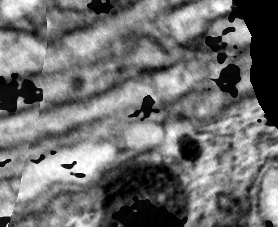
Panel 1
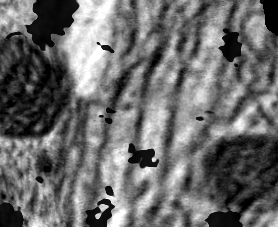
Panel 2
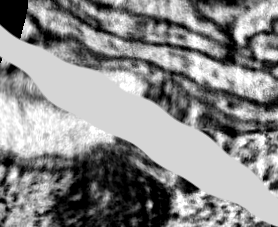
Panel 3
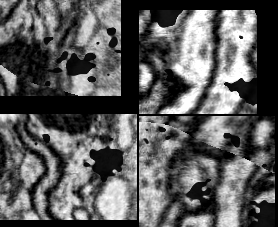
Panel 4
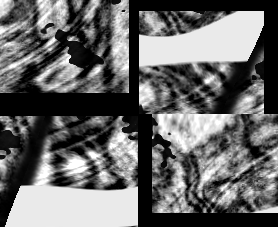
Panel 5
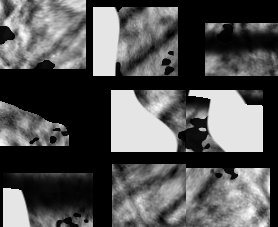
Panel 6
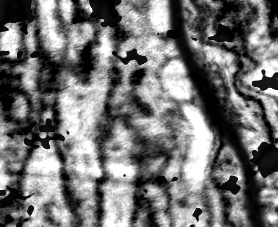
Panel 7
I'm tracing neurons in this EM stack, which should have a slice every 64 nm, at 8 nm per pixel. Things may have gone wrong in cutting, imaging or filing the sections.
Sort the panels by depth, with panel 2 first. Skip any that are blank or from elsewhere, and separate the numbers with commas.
2, 3, 1, 7, 4, 6, 5

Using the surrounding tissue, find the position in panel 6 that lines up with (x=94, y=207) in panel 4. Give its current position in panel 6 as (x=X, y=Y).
(x=7, y=14)

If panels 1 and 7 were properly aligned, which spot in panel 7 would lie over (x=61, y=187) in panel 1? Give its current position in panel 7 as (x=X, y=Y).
(x=218, y=167)

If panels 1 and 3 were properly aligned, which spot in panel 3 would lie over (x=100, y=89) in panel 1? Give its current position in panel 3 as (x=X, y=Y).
(x=156, y=41)

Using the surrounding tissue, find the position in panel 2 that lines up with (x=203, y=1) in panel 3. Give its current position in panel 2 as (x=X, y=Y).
(x=203, y=155)

